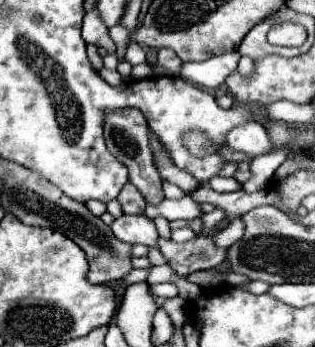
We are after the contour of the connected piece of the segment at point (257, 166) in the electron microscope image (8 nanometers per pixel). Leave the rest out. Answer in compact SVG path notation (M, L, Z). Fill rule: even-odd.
M276 152L276 154L268 154L268 156L262 156L262 158L256 158L250 162L250 172L252 176L242 184L242 188L246 192L258 192L262 188L266 188L272 180L272 174L276 172L276 168L284 162L286 154L282 152Z

